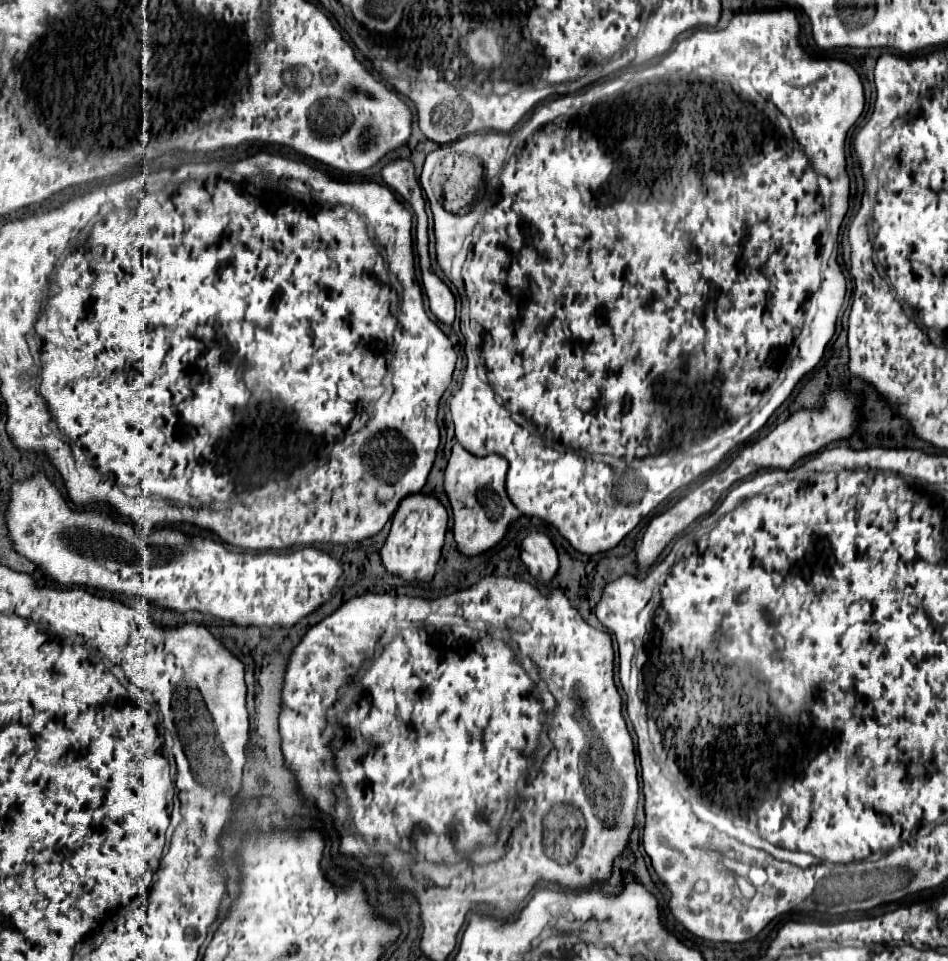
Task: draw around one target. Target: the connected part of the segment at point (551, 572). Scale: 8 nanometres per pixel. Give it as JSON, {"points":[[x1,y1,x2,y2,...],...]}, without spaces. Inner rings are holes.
{"points":[[529,534,521,546,521,560,541,584,549,584,559,568,557,550,545,534]]}

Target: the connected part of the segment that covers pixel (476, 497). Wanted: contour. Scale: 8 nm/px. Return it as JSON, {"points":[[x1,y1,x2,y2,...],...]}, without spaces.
{"points":[[455,444,453,454,445,468,445,494,449,498,453,510,453,536,457,542,457,550,465,556,479,556,493,546,497,546,511,524,521,518,521,512,507,498,505,492,505,476,507,476,507,460,503,456,491,454,477,458,463,450,463,446]]}

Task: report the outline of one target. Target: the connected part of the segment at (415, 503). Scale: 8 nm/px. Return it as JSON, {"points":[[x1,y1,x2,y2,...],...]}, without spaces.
{"points":[[413,494,403,498,391,520,391,532,383,548,379,550,385,572,403,580,431,582,437,560,441,556,445,530,447,530,447,510,435,496]]}

